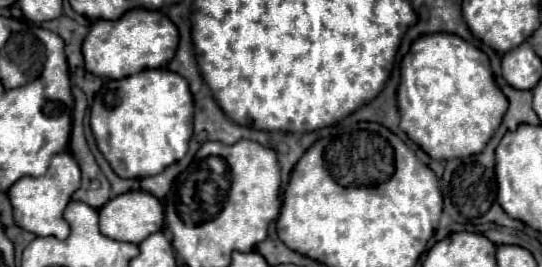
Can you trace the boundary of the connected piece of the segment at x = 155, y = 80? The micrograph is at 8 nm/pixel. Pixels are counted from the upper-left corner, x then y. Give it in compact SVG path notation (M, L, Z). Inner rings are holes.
M144 69L118 81L104 81L90 109L90 125L112 169L124 179L134 179L156 175L186 155L192 111L192 93L182 75L168 69Z

